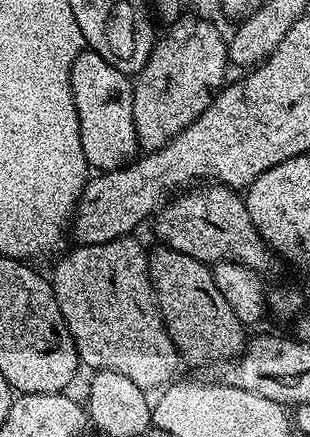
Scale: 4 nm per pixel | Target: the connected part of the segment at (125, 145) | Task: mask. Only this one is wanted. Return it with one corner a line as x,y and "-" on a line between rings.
83,51
70,68
70,86
80,119
80,143
84,147
87,166
94,168
95,165
95,170
109,171
135,160
139,148
136,127
132,119
134,87
131,78
127,74
116,71
116,67
109,65
99,53

